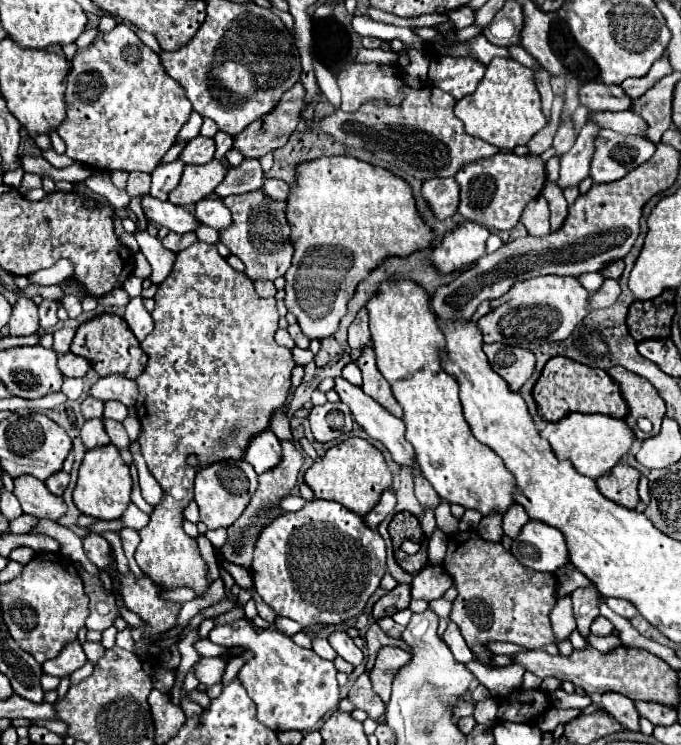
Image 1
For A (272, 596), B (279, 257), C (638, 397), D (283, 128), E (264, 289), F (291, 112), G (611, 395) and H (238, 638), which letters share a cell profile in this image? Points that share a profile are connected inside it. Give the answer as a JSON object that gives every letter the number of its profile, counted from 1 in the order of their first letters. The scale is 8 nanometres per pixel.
{"A":1,"B":2,"C":3,"D":4,"E":5,"F":4,"G":6,"H":7}

